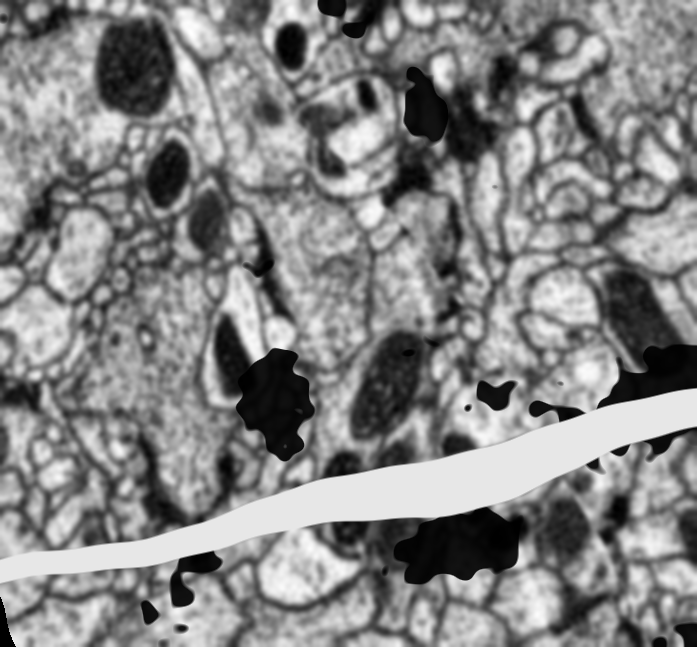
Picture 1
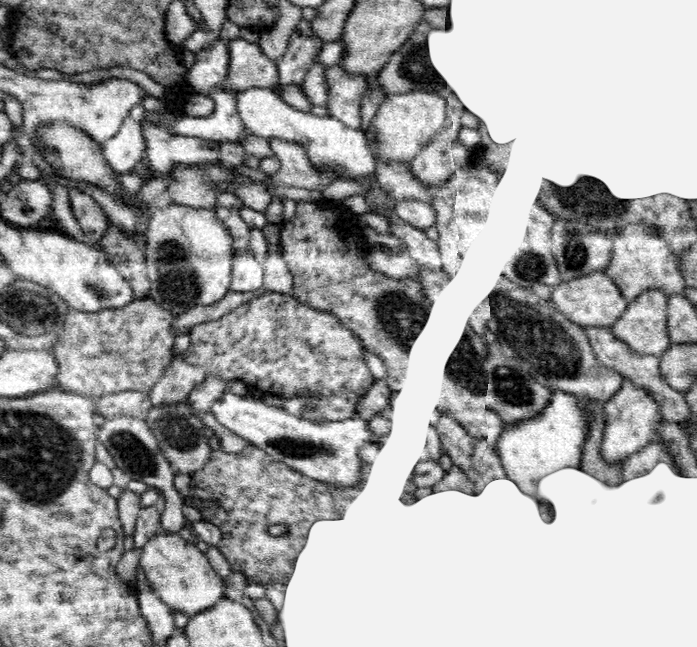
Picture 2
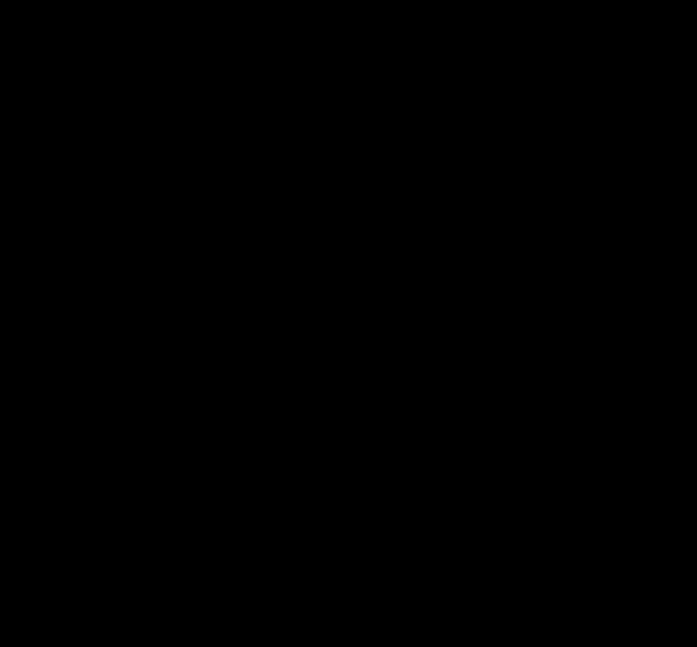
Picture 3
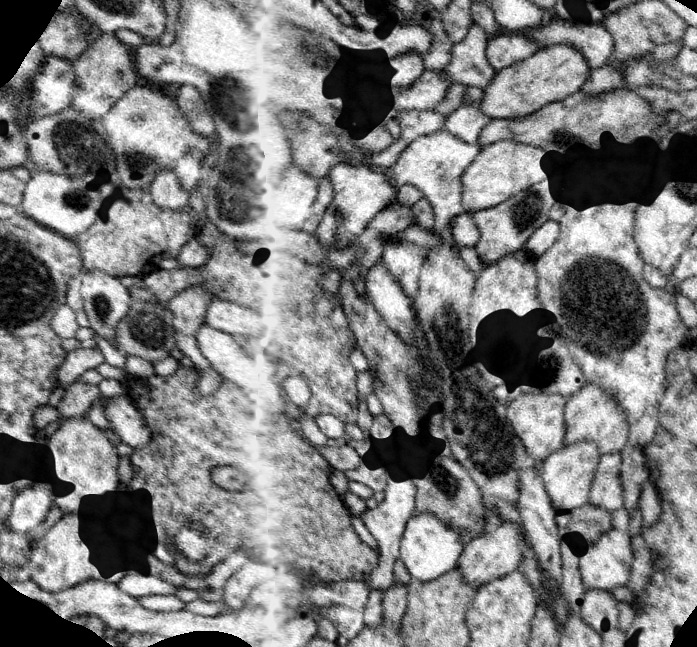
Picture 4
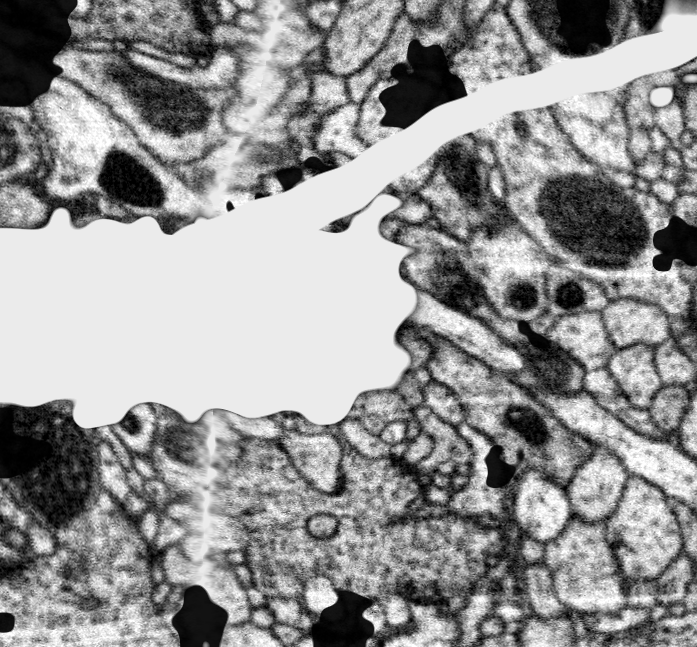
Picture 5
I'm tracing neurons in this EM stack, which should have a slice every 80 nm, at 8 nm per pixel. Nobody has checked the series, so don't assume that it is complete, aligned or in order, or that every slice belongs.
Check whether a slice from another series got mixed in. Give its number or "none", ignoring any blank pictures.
none

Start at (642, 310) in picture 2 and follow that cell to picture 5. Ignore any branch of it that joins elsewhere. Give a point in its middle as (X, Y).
(633, 366)

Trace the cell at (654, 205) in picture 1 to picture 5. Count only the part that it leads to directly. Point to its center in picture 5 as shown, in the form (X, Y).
(323, 15)

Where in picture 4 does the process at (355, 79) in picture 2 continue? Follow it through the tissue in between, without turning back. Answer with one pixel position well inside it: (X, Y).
(466, 121)

